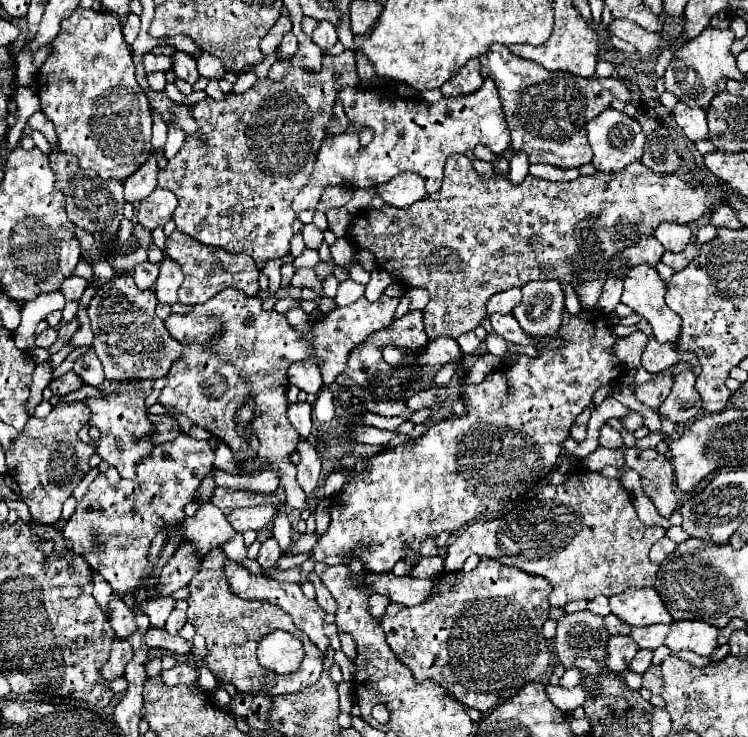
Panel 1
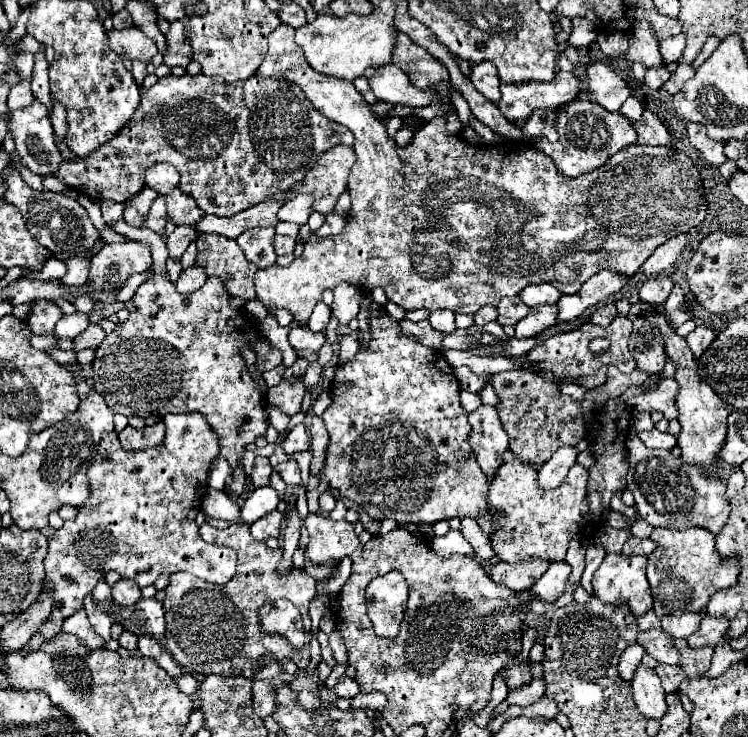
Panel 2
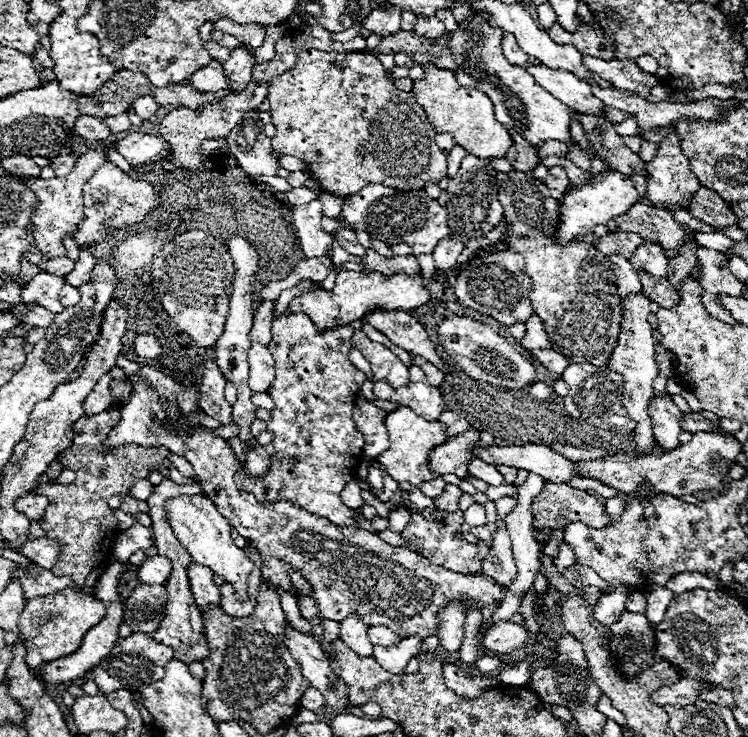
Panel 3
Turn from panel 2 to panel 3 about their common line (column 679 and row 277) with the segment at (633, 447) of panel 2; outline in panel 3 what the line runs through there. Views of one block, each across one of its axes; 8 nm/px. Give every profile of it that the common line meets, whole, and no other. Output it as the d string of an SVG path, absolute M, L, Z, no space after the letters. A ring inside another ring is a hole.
M508 248L496 254L486 254L480 250L476 252L476 256L468 260L466 268L460 272L454 286L454 296L462 306L468 306L472 310L478 310L480 314L492 316L504 326L512 326L516 320L522 320L522 322L528 320L532 310L530 290L532 290L532 280L524 270L522 256L518 256Z

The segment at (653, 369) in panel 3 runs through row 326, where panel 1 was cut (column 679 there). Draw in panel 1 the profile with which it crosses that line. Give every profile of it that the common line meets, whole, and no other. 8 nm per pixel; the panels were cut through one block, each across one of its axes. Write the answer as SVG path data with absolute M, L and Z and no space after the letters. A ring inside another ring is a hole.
M682 620L670 624L670 632L664 644L672 650L672 654L680 650L690 650L698 656L710 656L718 648L716 636L718 636L718 628L708 622Z

